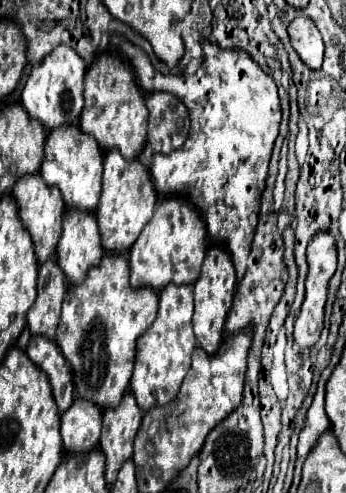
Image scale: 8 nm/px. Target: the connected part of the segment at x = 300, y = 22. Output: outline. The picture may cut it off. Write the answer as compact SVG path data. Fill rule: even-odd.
M297 16L291 24L289 24L289 38L291 38L291 46L295 48L295 52L301 56L301 60L313 68L319 70L323 64L323 40L319 36L319 30L315 28L315 22L307 16Z

